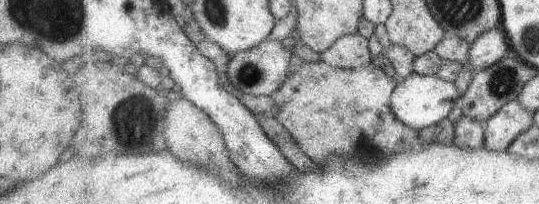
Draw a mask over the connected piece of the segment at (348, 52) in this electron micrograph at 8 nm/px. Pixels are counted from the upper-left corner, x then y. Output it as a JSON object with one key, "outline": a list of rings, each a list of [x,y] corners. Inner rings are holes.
{"outline":[[[360,33],[344,36],[336,40],[326,52],[320,53],[320,60],[339,69],[359,69],[372,61],[368,38]]]}

